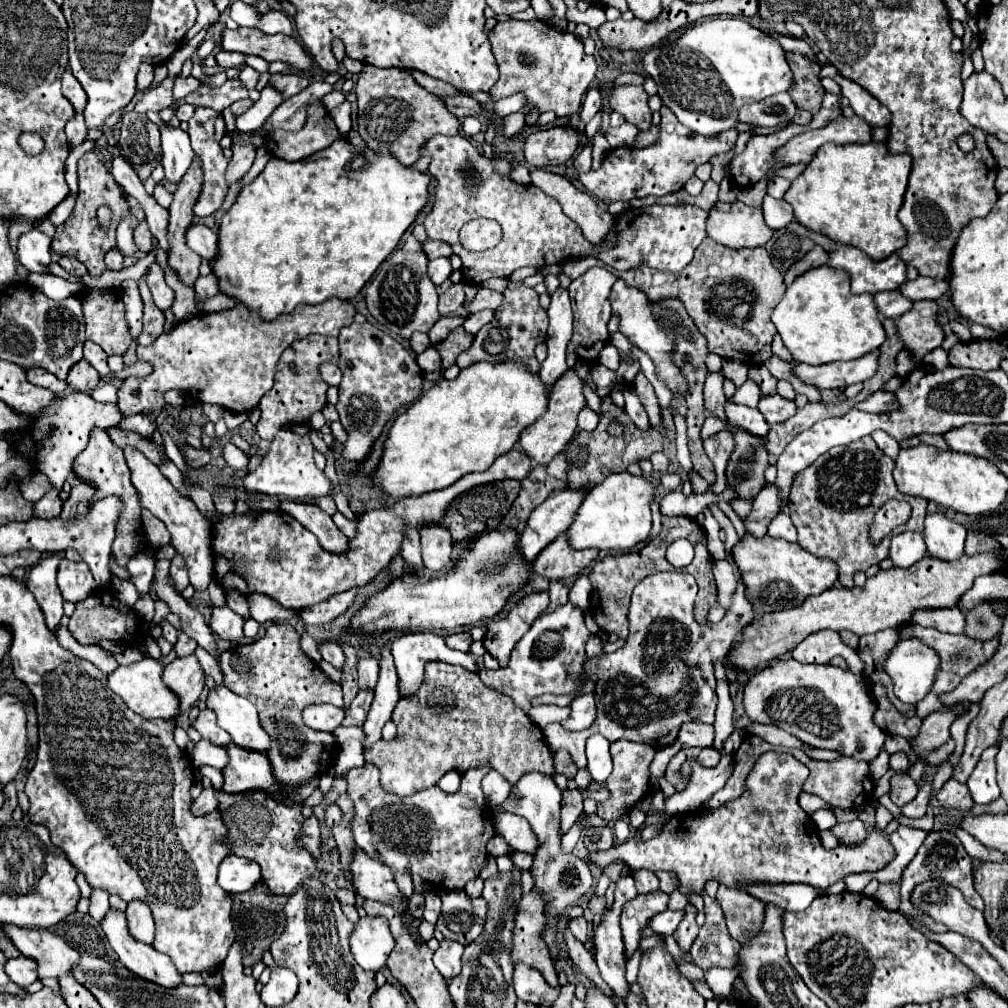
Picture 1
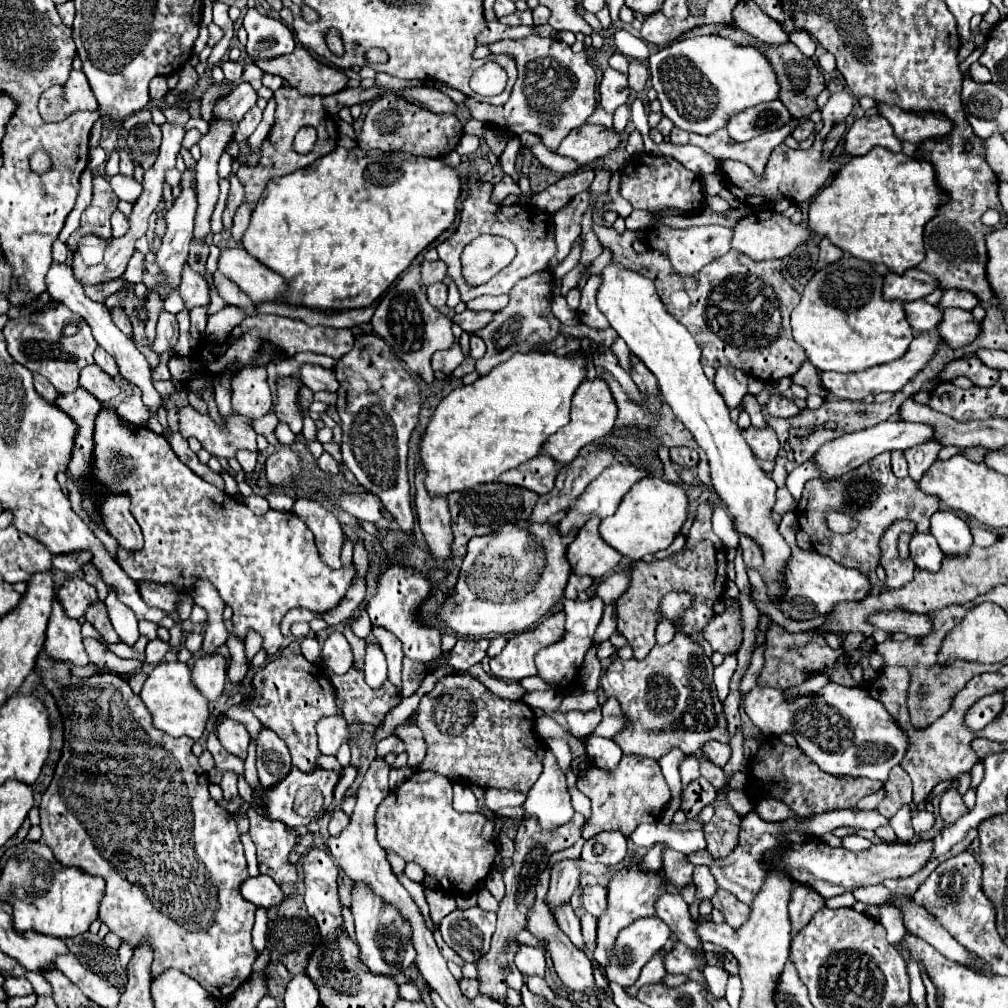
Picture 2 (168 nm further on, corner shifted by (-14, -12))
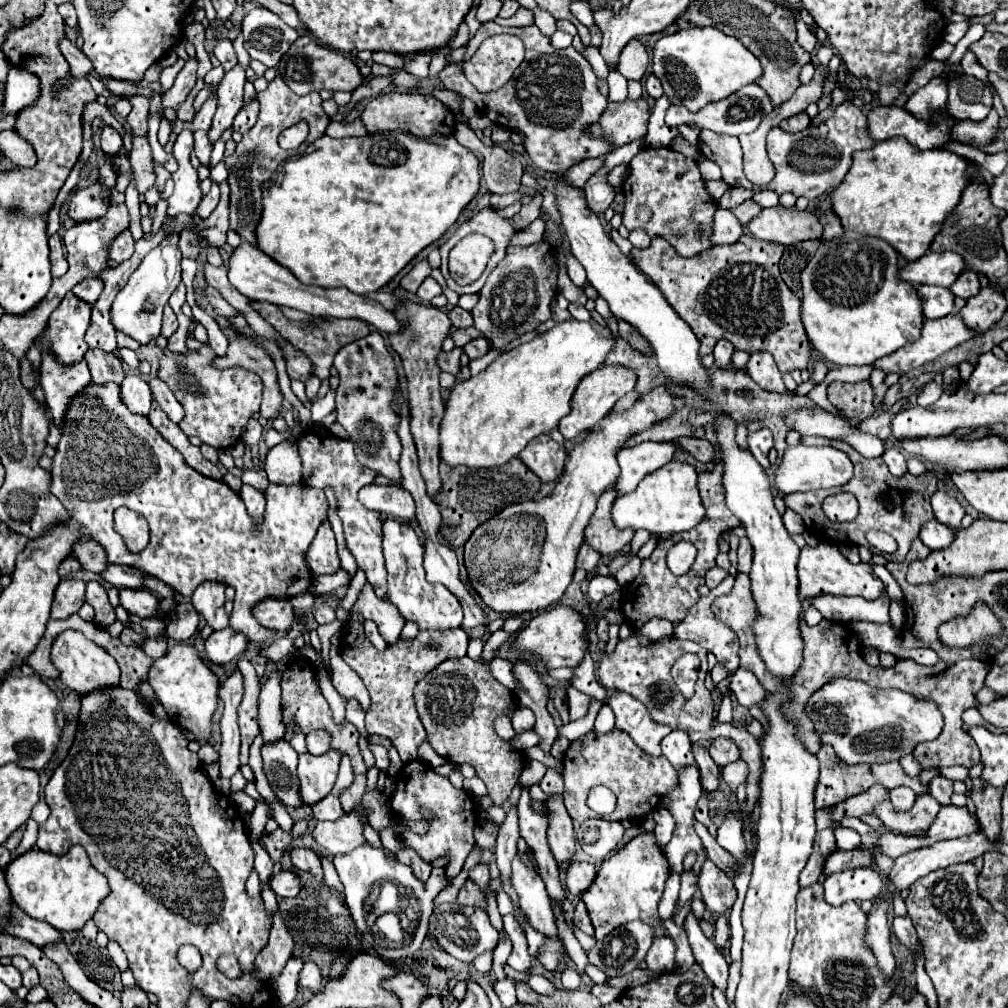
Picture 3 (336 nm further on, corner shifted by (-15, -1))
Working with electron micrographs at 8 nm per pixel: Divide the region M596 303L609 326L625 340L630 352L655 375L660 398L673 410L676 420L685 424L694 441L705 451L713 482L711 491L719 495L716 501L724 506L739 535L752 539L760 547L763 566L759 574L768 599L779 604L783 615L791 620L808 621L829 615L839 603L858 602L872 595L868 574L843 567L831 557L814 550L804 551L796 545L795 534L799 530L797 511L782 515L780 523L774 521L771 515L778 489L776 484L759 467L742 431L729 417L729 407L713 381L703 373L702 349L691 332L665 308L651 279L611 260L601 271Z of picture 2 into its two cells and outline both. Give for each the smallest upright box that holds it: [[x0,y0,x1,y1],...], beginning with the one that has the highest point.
[[596,260,792,604],[777,511,872,621]]

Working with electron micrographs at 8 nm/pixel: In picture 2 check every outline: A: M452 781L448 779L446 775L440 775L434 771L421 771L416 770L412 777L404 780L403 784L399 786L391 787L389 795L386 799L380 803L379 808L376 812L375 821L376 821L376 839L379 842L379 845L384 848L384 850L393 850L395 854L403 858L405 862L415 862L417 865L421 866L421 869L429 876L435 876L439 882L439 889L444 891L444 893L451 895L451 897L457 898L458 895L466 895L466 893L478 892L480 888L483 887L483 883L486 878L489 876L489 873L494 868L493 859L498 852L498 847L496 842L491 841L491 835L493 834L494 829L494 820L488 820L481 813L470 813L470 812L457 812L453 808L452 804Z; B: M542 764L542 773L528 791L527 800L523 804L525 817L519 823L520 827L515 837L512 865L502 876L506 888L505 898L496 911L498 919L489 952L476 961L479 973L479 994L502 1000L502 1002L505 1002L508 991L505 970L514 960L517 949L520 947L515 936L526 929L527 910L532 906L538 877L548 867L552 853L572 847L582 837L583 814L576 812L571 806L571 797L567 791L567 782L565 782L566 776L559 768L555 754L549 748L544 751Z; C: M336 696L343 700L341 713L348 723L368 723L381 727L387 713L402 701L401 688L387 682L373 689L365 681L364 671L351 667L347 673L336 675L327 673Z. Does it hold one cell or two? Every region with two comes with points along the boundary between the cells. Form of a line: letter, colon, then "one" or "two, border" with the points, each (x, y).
A: one
B: two, border (575, 811), (567, 822), (554, 828), (541, 827), (531, 815), (525, 817)
C: one

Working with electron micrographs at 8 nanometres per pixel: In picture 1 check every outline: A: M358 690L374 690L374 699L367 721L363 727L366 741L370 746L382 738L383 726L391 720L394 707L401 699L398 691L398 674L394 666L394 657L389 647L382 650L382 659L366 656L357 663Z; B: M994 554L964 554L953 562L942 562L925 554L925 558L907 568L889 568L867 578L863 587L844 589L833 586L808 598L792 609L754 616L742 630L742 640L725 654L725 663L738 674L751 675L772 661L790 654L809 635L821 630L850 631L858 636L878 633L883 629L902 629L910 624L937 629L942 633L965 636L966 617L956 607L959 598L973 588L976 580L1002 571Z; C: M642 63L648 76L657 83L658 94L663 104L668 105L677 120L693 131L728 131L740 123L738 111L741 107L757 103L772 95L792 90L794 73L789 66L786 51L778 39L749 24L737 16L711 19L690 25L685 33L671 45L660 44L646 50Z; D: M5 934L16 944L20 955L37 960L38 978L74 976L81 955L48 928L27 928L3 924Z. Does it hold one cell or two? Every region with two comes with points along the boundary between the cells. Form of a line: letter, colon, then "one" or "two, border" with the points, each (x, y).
A: two, border (378, 660), (378, 678), (374, 690)
B: two, border (955, 606), (919, 610), (912, 616), (912, 621)
C: one
D: one

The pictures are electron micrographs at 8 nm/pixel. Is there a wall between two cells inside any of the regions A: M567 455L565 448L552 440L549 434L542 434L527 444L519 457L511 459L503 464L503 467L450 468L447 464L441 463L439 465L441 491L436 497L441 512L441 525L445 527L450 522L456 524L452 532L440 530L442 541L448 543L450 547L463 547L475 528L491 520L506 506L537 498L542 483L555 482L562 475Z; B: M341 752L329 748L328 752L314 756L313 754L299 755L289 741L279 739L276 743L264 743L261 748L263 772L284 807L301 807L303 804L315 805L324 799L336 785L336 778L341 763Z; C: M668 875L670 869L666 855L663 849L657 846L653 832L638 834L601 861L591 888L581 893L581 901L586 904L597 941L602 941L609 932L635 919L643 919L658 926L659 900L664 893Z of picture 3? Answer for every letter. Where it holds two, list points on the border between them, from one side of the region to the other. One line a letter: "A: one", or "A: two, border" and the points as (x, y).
A: two, border (519, 457), (530, 469), (543, 482)
B: two, border (299, 755), (296, 764), (296, 775), (298, 793), (303, 803)
C: one

